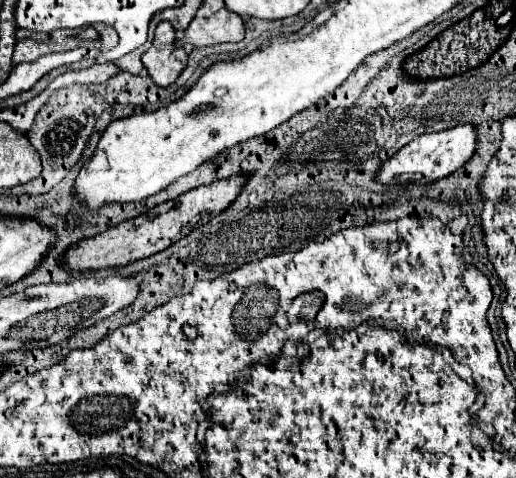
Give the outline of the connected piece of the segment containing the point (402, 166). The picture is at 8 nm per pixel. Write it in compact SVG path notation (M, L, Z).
M462 124L444 132L434 132L434 134L422 134L416 140L412 140L410 144L406 144L404 148L400 148L400 152L396 152L392 158L388 158L386 162L380 164L374 180L380 184L392 184L392 180L400 174L406 174L410 180L410 184L432 184L448 174L452 174L454 170L458 170L468 158L470 154L474 154L474 146L476 146L476 134L474 128L470 124Z

